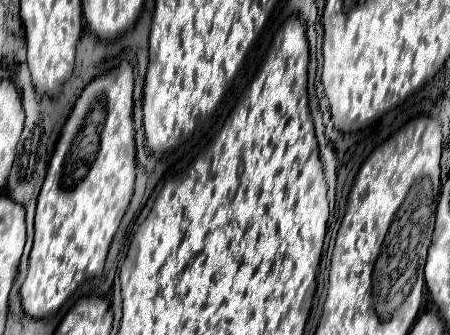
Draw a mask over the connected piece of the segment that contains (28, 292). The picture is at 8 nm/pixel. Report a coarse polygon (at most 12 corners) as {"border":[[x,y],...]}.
{"border":[[132,65],[92,79],[38,197],[22,307],[102,274],[134,193]]}

